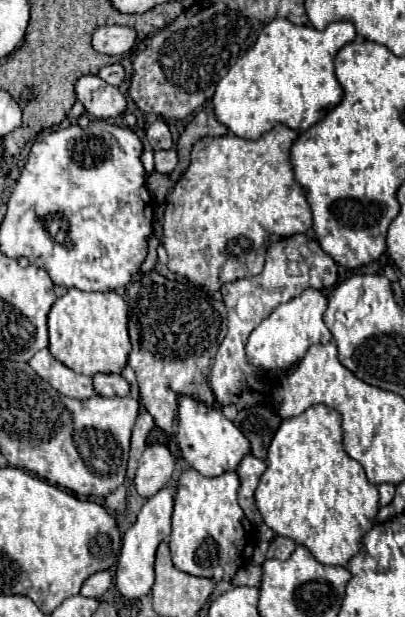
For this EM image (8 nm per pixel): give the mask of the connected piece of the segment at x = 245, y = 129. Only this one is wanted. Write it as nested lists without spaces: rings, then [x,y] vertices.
[[[273,19],[259,33],[257,43],[217,83],[213,109],[219,123],[243,139],[259,139],[277,123],[295,131],[307,131],[319,123],[343,97],[335,77],[333,59],[337,51],[355,39],[353,21],[337,21],[317,31],[311,25],[295,25],[287,19]]]

